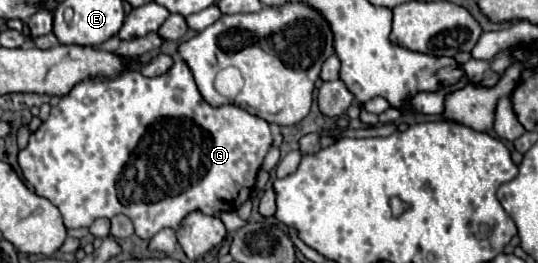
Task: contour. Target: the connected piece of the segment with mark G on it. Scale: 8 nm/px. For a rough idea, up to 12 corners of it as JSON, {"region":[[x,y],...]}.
{"region":[[181,59],[73,87],[17,155],[67,229],[241,207],[269,123]]}

